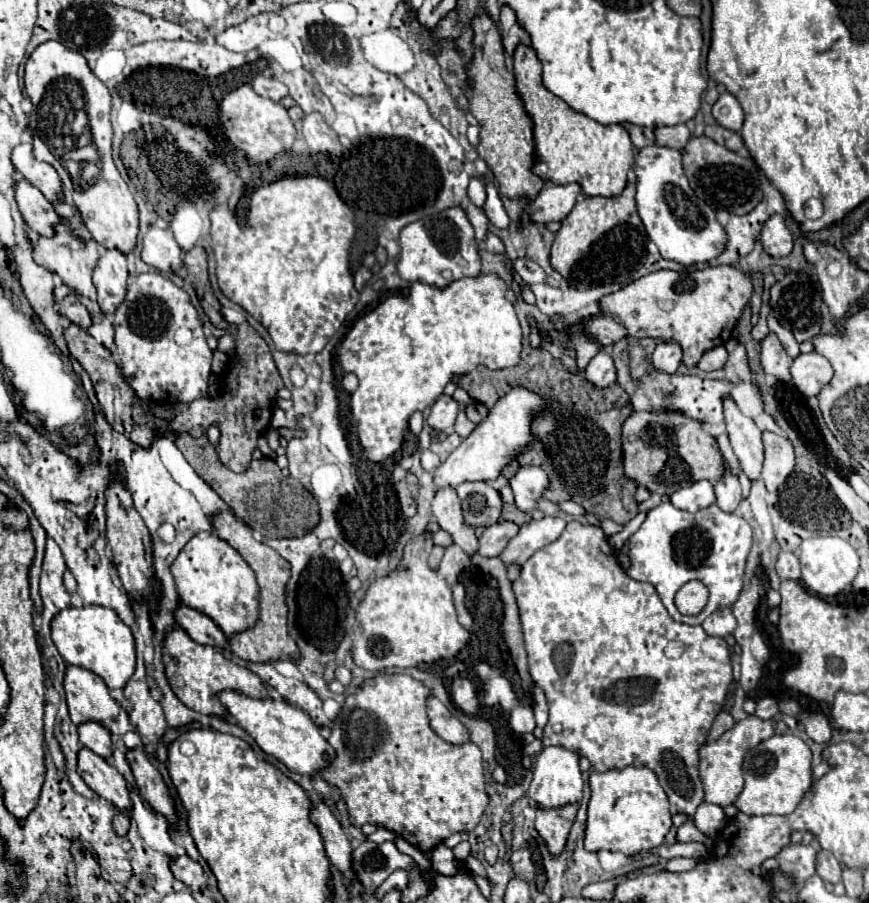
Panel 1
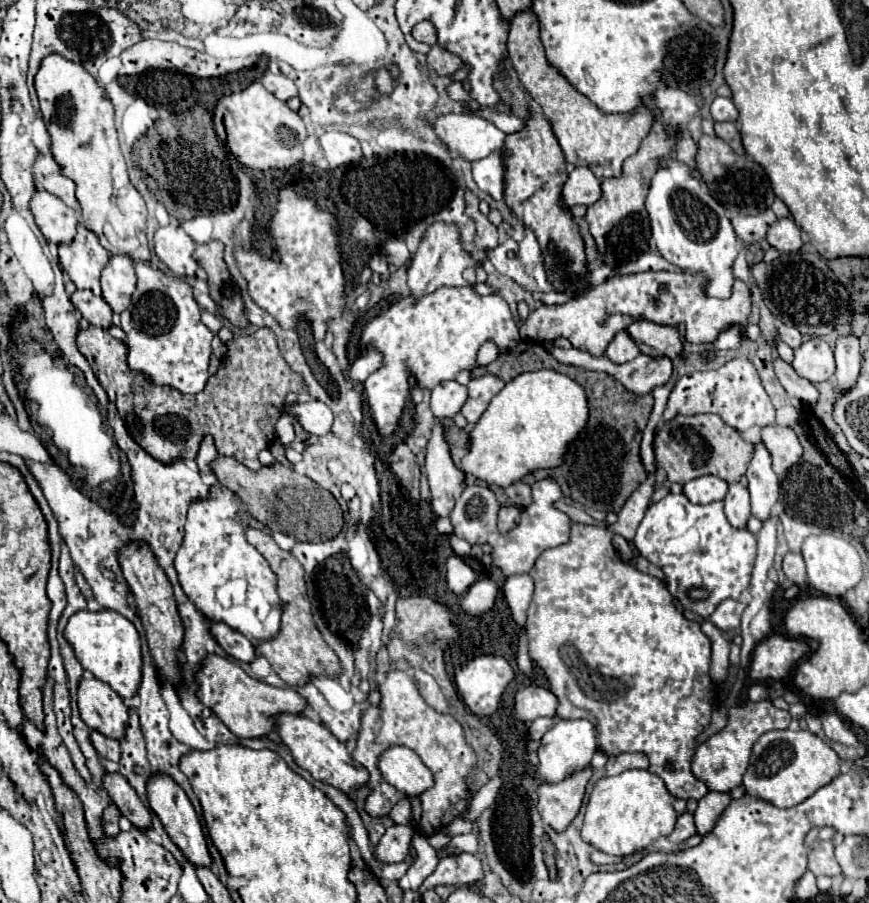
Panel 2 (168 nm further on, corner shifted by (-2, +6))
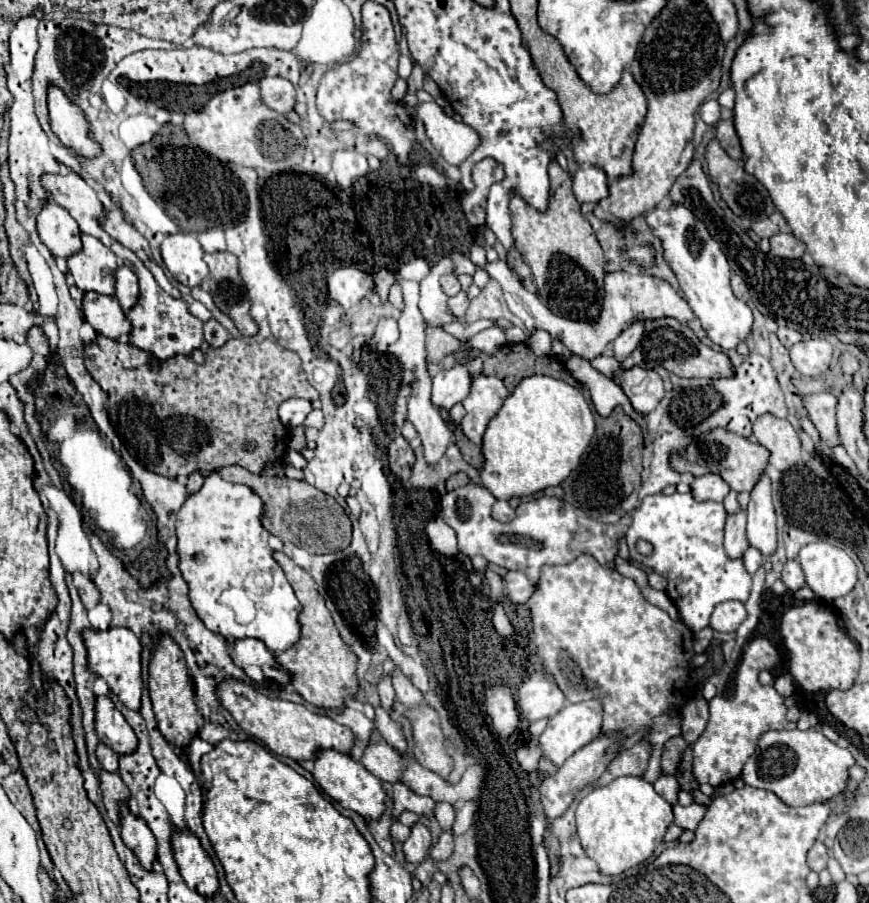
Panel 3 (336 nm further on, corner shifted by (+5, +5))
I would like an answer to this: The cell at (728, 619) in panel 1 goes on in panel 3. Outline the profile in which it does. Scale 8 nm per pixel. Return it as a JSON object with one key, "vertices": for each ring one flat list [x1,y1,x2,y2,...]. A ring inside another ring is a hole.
{"vertices":[[725,601,715,607,709,625,719,633,733,633,745,617,747,617,747,611,741,601]]}

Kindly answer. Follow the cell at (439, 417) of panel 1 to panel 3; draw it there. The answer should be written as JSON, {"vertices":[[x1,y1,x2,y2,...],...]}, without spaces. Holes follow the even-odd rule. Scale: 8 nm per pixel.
{"vertices":[[455,365,453,369,441,369,433,377,431,403,435,407,451,409,455,403,461,403,469,395,471,375,463,365]]}

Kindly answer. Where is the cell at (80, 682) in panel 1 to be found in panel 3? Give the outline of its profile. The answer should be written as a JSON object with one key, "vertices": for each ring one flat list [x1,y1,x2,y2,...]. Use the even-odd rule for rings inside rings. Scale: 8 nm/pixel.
{"vertices":[[99,695,95,699,95,731,99,741,103,741,115,753,125,755,135,751,135,733,123,719,121,711,113,705,109,695]]}

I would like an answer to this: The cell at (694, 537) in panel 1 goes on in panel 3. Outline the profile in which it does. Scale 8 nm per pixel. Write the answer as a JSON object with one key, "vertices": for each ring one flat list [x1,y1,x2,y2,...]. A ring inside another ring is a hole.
{"vertices":[[659,493,659,495,649,495,641,501,641,505,633,511,633,523,625,533,631,561,635,561,635,563,639,563,647,569,653,569,667,579,669,599,679,609,685,625,695,633,709,625,709,617,711,617,715,605,719,605,723,601,731,601,731,599,745,603,747,597,749,597,749,591,751,591,751,575,747,573,743,559,741,557,731,559,731,557,727,557,727,553,723,549,725,517,727,517,727,513,725,513,721,503,715,503,715,501,703,501,701,503,701,501,695,501,691,497,691,493,673,493,673,495],[639,539,645,539,653,545,651,555,645,557,637,551]]}

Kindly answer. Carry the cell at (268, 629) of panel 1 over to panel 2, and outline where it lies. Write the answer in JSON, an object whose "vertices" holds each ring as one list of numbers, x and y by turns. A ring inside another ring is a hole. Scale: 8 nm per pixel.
{"vertices":[[256,528,246,530,246,538,250,544,256,546,256,550,270,562,272,570,278,576,278,594,284,600,284,614,282,614,282,626,276,638,268,642,260,642,256,646,258,654,264,656,276,674,288,684,288,686,302,686,308,684,314,676,326,676,326,678,338,678,342,674,342,664,336,656,336,652,322,640,322,634,318,632,314,618,312,618,312,608,308,602,308,592,306,592,306,582,304,582,304,568,302,564,286,550,282,550,274,538]]}

